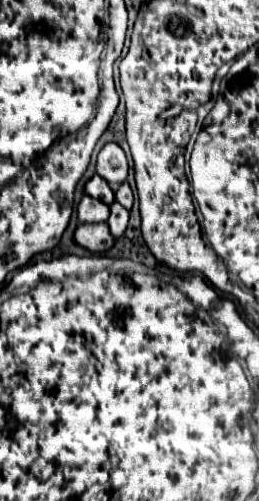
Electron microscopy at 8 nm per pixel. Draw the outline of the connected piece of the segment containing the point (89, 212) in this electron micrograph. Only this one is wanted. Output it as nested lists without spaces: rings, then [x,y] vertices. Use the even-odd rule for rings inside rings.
[[[88,195],[82,197],[78,205],[80,223],[104,223],[108,215],[110,215],[110,207],[106,203],[100,203],[98,199],[92,199]]]

